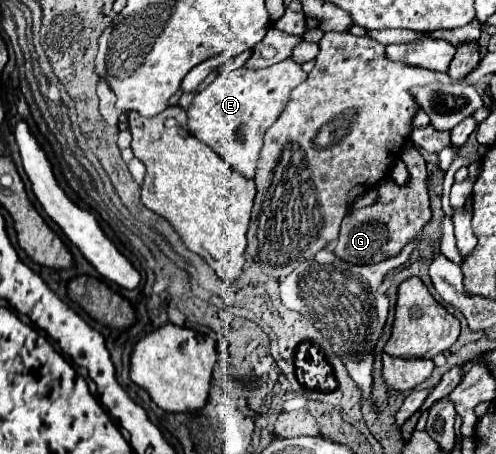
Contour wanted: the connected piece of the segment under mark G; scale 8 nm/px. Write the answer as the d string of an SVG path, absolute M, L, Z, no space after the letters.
M408 141L402 149L400 159L408 165L408 183L398 185L394 179L386 177L376 183L376 193L378 199L374 205L362 207L358 211L346 213L342 227L340 227L340 237L332 251L354 265L368 265L368 263L378 263L388 257L398 255L408 243L416 241L422 227L432 219L430 211L430 183L428 183L428 171L426 171L426 161L418 153L418 149Z

